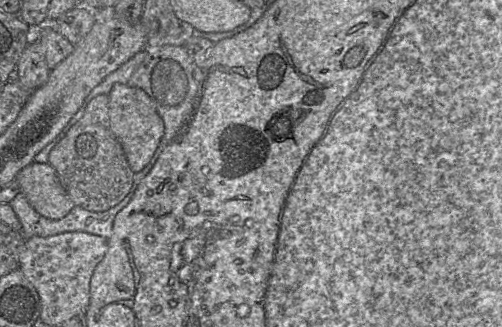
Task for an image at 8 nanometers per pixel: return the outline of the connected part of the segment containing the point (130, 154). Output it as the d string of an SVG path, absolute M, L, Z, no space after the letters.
M116 84L108 94L110 128L120 142L130 169L141 171L153 157L163 136L164 125L150 97L139 88Z

